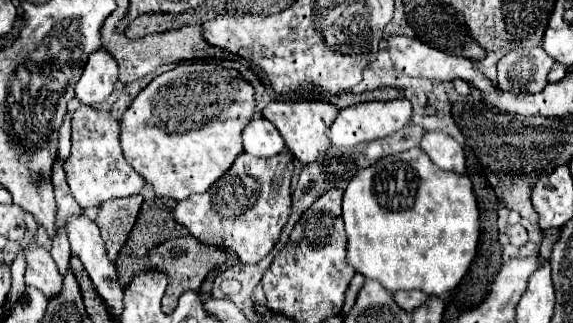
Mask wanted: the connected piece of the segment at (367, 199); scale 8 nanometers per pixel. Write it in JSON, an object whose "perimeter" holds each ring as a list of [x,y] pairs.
{"perimeter":[[[409,149],[409,151],[401,151],[401,153],[393,153],[387,155],[383,159],[379,159],[375,165],[365,167],[361,171],[357,171],[357,175],[349,181],[342,199],[342,219],[345,221],[345,233],[347,233],[347,263],[355,267],[357,273],[361,273],[367,279],[377,279],[387,291],[397,293],[397,291],[405,291],[405,289],[421,289],[427,295],[443,295],[453,291],[459,281],[463,279],[463,275],[467,273],[475,251],[477,251],[477,241],[479,241],[479,209],[477,209],[477,199],[473,193],[473,185],[471,179],[465,173],[451,173],[451,171],[443,171],[437,169],[435,163],[421,151],[421,149]]]}

